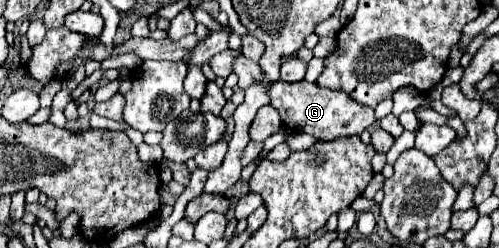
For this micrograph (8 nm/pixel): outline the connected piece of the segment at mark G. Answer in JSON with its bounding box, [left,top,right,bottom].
[269,81,375,141]

